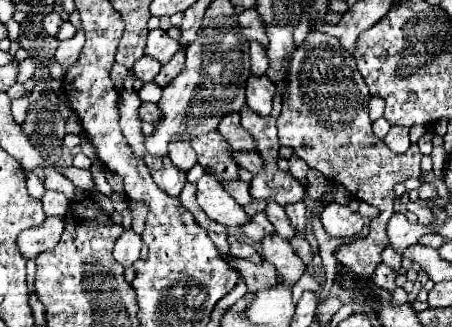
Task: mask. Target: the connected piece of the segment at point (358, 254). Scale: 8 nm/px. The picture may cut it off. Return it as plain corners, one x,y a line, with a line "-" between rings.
308,32
304,46
296,48
290,62
286,102
278,116
278,138
282,146
290,146
310,168
320,170
326,178
342,184
358,200
380,210
380,216
370,222
370,234
336,248
336,258
342,266
356,274
370,276
382,262
380,252
386,246
386,222
394,214
394,186
420,176
422,152
412,144
406,154
394,154
384,140
374,136
368,118
370,92
356,70
354,58
334,36
322,34
322,46
312,46
312,38
316,38
312,34
314,32

